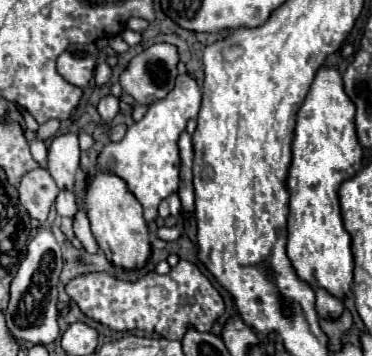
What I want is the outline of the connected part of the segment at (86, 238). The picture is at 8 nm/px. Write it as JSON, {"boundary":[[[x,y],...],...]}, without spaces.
{"boundary":[[[83,209],[73,217],[73,223],[75,223],[75,237],[83,243],[85,251],[91,253],[91,255],[97,253],[99,247],[97,247],[97,241],[95,241],[95,237],[93,237],[91,229],[89,229],[89,221],[87,221],[87,215],[85,215]]]}

